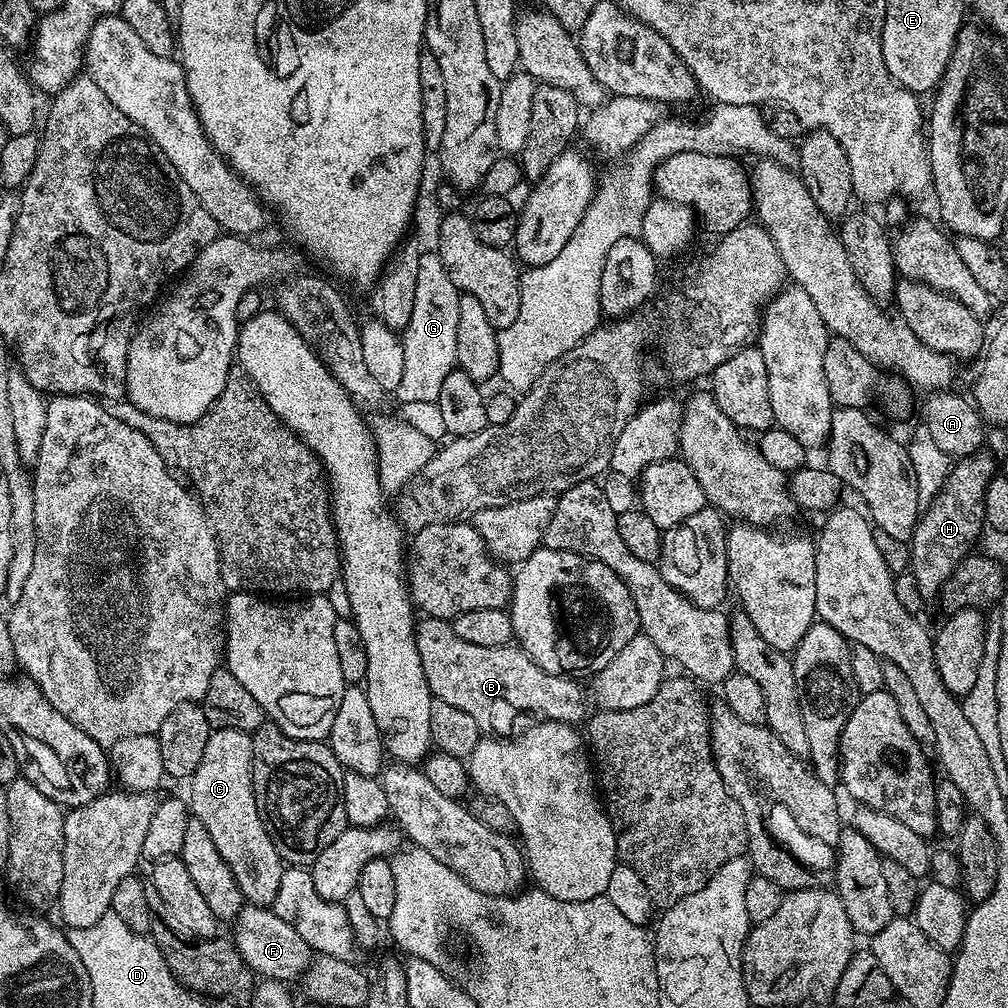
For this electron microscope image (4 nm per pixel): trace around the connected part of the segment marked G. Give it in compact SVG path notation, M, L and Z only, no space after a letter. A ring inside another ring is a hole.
M421 251L418 280L414 282L414 314L402 333L403 375L394 392L400 404L437 402L442 382L457 367L458 302L462 293L454 286L439 251Z

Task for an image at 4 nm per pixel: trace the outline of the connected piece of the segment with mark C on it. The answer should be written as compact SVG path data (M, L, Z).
M229 728L212 730L202 753L200 765L190 777L190 784L192 784L191 815L198 822L202 822L202 826L206 826L206 830L210 833L210 838L214 838L214 846L218 846L218 854L222 854L222 860L226 862L226 866L230 866L230 874L234 874L234 882L238 882L245 901L250 904L271 906L278 894L278 886L282 882L286 865L280 859L256 805L256 795L252 785L251 735L242 730Z

